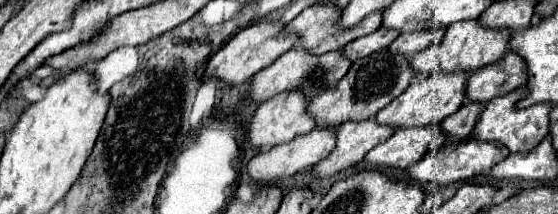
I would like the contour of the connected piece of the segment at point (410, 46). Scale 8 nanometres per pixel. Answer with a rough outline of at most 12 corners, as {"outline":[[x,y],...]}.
{"outline":[[444,30],[400,34],[392,54],[412,58],[416,52],[444,38]]}

